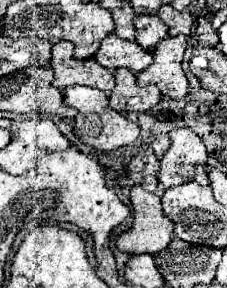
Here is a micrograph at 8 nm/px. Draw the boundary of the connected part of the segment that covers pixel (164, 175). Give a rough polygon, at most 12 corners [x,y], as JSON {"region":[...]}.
{"region":[[190,128],[170,132],[160,160],[164,188],[210,184],[206,148]]}

